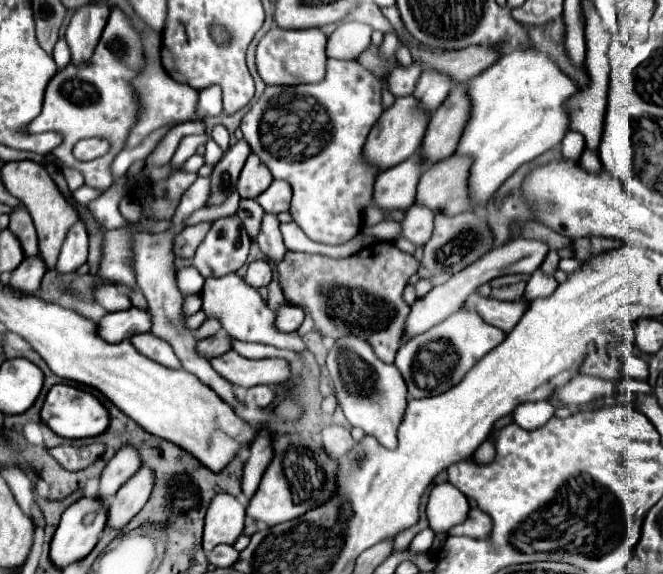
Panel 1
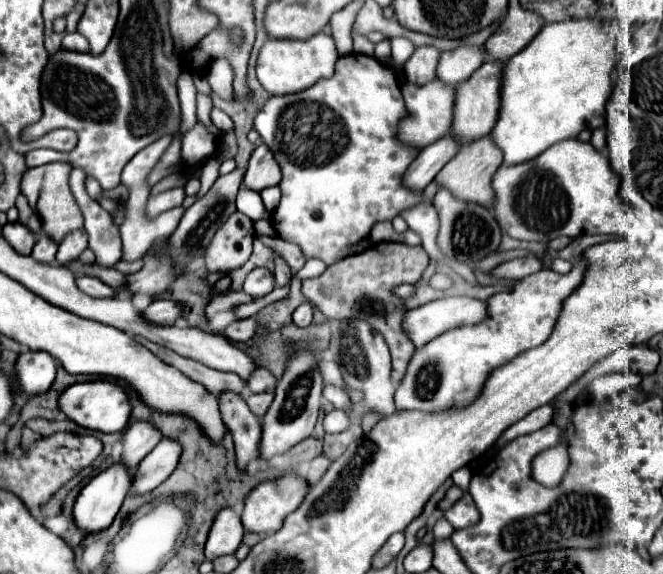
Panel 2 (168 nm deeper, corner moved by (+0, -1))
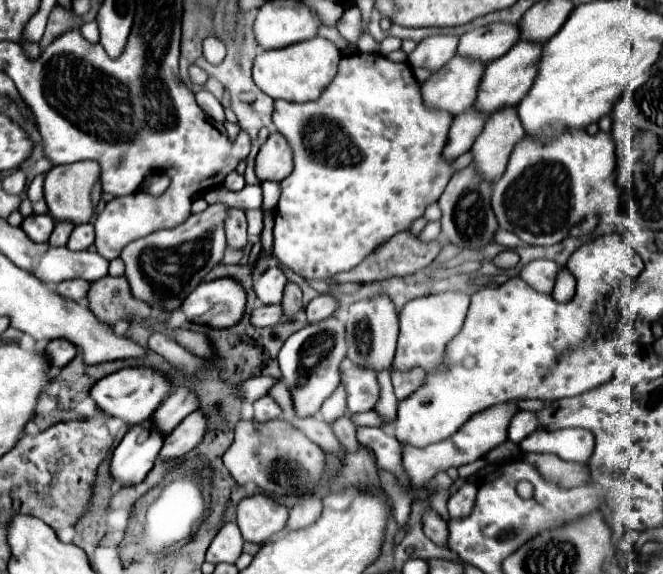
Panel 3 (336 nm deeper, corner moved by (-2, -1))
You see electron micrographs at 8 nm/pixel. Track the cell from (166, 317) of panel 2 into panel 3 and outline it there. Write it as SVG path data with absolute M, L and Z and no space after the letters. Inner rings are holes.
M230 277L204 281L186 297L180 309L192 323L226 329L244 317L246 289Z

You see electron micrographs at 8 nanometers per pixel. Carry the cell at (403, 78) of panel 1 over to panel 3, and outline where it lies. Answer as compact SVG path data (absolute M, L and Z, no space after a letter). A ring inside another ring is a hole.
M456 35L426 37L408 55L408 63L412 67L426 67L430 71L438 71L456 55L456 45L458 45Z

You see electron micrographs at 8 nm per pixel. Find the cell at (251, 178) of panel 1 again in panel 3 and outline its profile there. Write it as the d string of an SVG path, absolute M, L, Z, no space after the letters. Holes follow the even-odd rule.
M270 133L256 157L256 175L260 181L282 181L292 173L292 147L282 133Z

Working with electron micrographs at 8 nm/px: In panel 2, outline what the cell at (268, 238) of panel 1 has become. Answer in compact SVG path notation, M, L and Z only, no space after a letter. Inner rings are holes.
M274 253L274 279L276 285L288 285L292 279L292 271L280 253Z

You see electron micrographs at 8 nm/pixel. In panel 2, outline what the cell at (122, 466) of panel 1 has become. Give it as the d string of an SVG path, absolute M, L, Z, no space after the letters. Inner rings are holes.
M138 421L130 425L130 429L124 433L124 449L120 455L120 461L132 471L138 467L138 463L160 443L162 435L152 425Z

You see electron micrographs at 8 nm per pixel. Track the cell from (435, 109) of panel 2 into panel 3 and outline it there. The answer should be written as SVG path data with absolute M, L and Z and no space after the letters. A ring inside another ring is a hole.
M452 57L444 69L436 71L422 83L424 101L430 107L444 109L452 115L464 113L476 101L476 89L486 69L484 61L468 61L468 57Z

